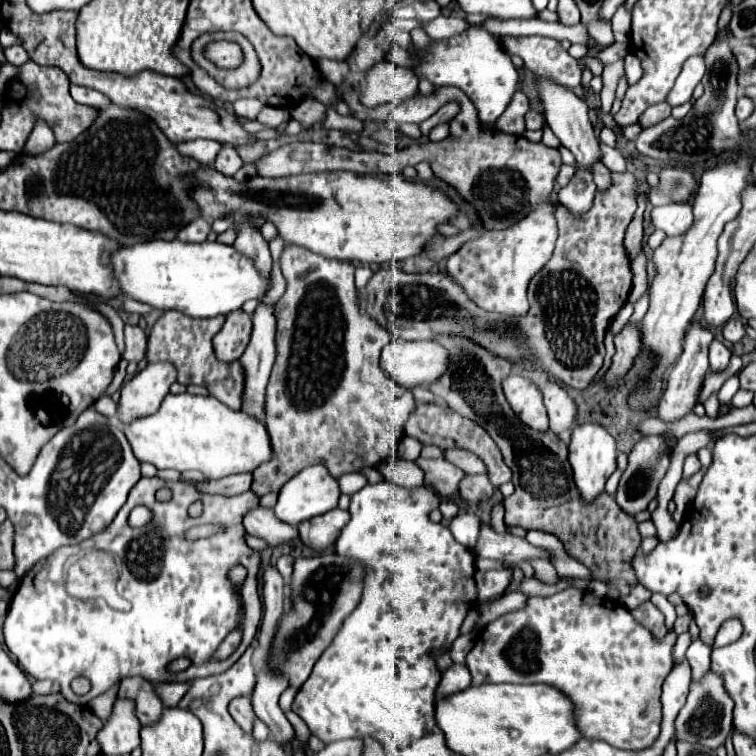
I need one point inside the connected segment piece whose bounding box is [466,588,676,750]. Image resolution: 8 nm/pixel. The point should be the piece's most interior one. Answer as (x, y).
(612, 668)

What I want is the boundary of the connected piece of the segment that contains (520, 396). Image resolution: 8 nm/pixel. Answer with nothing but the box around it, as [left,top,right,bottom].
[502,374,548,430]

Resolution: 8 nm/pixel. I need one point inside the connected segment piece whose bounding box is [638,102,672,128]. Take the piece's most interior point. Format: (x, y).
(657, 113)

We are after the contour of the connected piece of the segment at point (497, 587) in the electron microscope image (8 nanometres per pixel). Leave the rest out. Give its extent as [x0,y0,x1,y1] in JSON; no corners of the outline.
[476,570,510,602]

